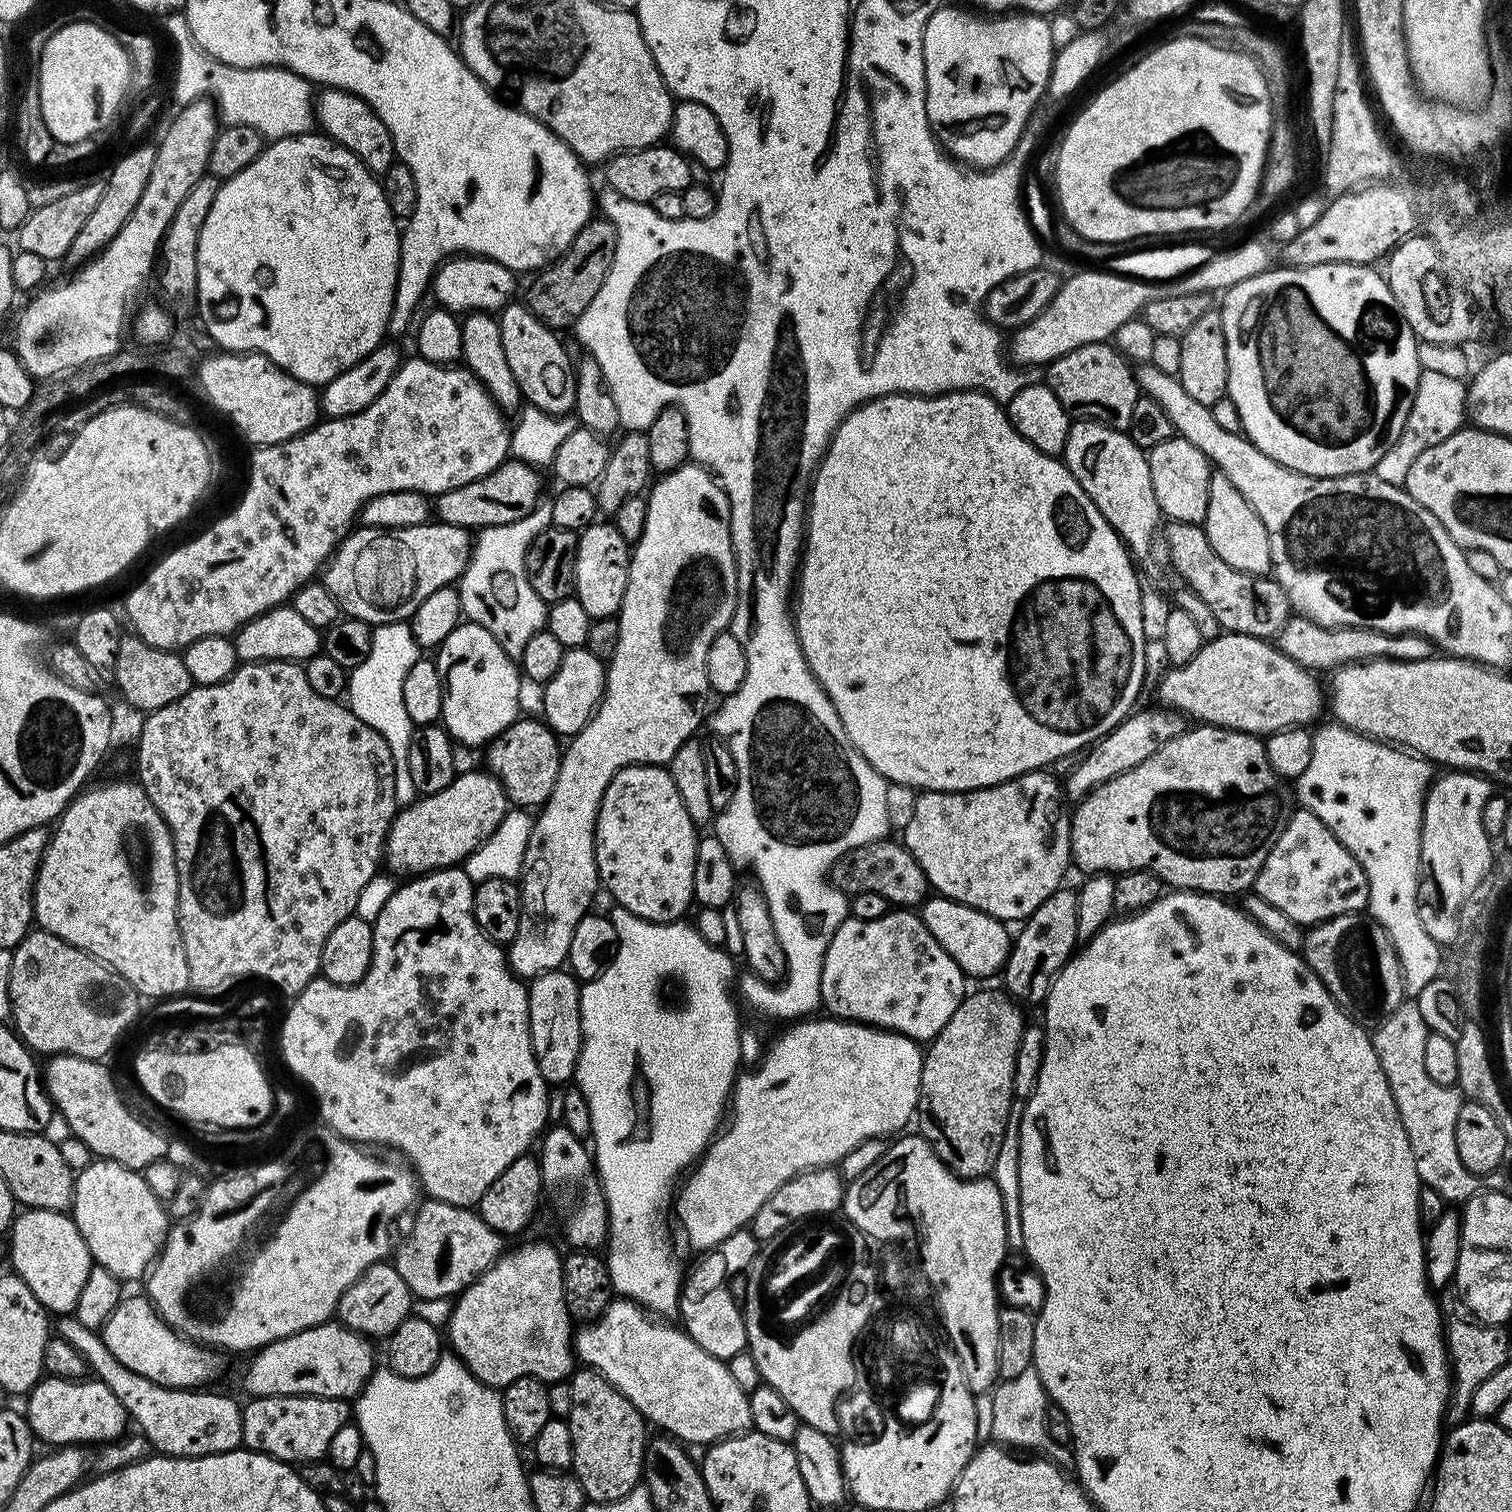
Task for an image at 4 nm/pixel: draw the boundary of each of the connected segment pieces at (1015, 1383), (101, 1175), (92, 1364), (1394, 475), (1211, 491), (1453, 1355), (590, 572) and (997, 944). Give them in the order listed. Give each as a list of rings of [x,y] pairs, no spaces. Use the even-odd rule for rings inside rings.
[[[1027,1368],[1022,1370],[1016,1378],[1009,1380],[1001,1379],[999,1383],[991,1389],[992,1396],[992,1436],[993,1441],[999,1442],[1004,1446],[1017,1446],[1021,1444],[1024,1448],[1041,1448],[1043,1455],[1047,1459],[1061,1465],[1068,1466],[1073,1463],[1074,1452],[1069,1445],[1059,1445],[1054,1438],[1050,1438],[1047,1433],[1047,1408],[1049,1406],[1048,1392],[1042,1386],[1042,1378],[1038,1378],[1035,1368]]]
[[[93,1159],[88,1168],[78,1172],[70,1209],[93,1261],[110,1270],[121,1282],[145,1275],[164,1247],[170,1227],[169,1213],[161,1199],[139,1171],[113,1160]]]
[[[64,1314],[55,1321],[55,1331],[74,1346],[88,1364],[91,1375],[110,1386],[110,1391],[126,1406],[131,1423],[144,1431],[157,1453],[166,1456],[213,1456],[219,1452],[234,1452],[243,1445],[242,1408],[228,1396],[219,1396],[212,1390],[167,1388],[126,1370],[118,1358],[110,1354],[103,1335],[99,1331],[82,1326],[74,1314]]]
[[[1421,369],[1415,393],[1412,396],[1410,414],[1406,418],[1406,426],[1394,444],[1379,459],[1374,474],[1391,485],[1402,486],[1409,473],[1410,466],[1419,454],[1424,453],[1431,446],[1444,442],[1463,427],[1467,413],[1467,385],[1458,379],[1450,378],[1439,372]]]
[[[1213,475],[1212,481],[1208,483],[1208,505],[1204,508],[1202,527],[1210,546],[1230,566],[1234,566],[1239,572],[1257,574],[1256,572],[1271,573],[1272,559],[1270,558],[1270,538],[1262,518],[1242,498],[1242,494],[1230,482],[1230,478],[1224,475]]]
[[[1452,1298],[1448,1308],[1446,1304],[1442,1319],[1450,1357],[1450,1372],[1454,1381],[1448,1409],[1445,1412],[1445,1423],[1453,1428],[1469,1419],[1474,1391],[1477,1390],[1478,1384],[1484,1382],[1490,1374],[1494,1374],[1498,1366],[1505,1364],[1510,1359],[1510,1352],[1508,1352],[1508,1336],[1504,1333],[1505,1329],[1498,1324],[1480,1323],[1458,1298]]]
[[[597,522],[579,533],[576,545],[576,587],[574,599],[582,602],[593,620],[615,617],[620,611],[628,585],[630,544],[623,540],[615,523]]]
[[[939,894],[925,899],[918,915],[924,921],[924,925],[934,934],[934,938],[958,962],[958,966],[964,972],[965,977],[992,976],[1001,971],[1008,962],[1008,953],[1012,946],[1013,937],[1008,936],[1005,921],[996,920],[990,914],[980,912],[957,900],[948,900]]]

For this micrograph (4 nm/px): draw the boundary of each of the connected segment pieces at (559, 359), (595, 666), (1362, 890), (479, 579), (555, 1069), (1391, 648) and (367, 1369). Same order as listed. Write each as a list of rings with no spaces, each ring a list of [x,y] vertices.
[[[510,302],[498,314],[506,362],[509,363],[515,381],[518,382],[521,395],[529,405],[539,408],[544,413],[565,417],[575,409],[577,396],[575,369],[571,355],[566,351],[565,343],[558,340],[559,335],[553,329],[546,327],[536,315],[529,311],[527,305],[516,303]]]
[[[587,646],[570,648],[565,651],[562,666],[558,666],[558,674],[543,685],[544,713],[542,719],[557,737],[571,738],[577,736],[588,725],[588,720],[596,713],[600,700],[604,696],[605,661],[594,658]]]
[[[1300,806],[1297,807],[1297,812],[1289,818],[1288,821],[1283,821],[1282,827],[1279,829],[1278,835],[1272,841],[1272,848],[1266,854],[1266,862],[1262,866],[1262,870],[1256,875],[1254,892],[1261,896],[1261,901],[1264,904],[1274,906],[1278,910],[1282,910],[1282,914],[1286,914],[1286,918],[1290,918],[1295,924],[1301,926],[1311,926],[1320,924],[1323,920],[1329,920],[1335,916],[1345,916],[1348,912],[1357,914],[1363,913],[1368,906],[1368,876],[1364,872],[1364,867],[1360,865],[1346,850],[1346,846],[1342,846],[1342,842],[1338,842],[1338,838],[1331,830],[1322,822],[1322,818],[1318,818],[1309,808]]]
[[[541,502],[526,518],[518,518],[518,522],[483,529],[475,537],[472,558],[458,581],[463,615],[494,634],[502,650],[513,658],[520,657],[530,638],[546,628],[546,605],[530,586],[524,559],[534,538],[551,524],[552,505]]]
[[[568,970],[543,972],[527,985],[532,1049],[536,1055],[538,1070],[542,1070],[542,1078],[552,1086],[567,1085],[576,1074],[576,1063],[584,1041],[580,1021],[581,987],[581,981]]]
[[[1293,615],[1281,630],[1278,647],[1291,660],[1297,660],[1309,670],[1335,670],[1349,662],[1367,662],[1381,658],[1422,662],[1431,660],[1434,656],[1432,641],[1425,636],[1416,636],[1413,632],[1405,632],[1401,636],[1387,636],[1385,632],[1375,632],[1369,628],[1323,628],[1298,615]]]
[[[339,1322],[307,1328],[259,1349],[244,1372],[244,1388],[249,1397],[321,1396],[351,1401],[372,1377],[372,1344],[371,1339]]]

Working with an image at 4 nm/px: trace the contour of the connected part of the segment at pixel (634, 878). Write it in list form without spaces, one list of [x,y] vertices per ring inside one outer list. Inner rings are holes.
[[[632,764],[623,768],[606,786],[596,819],[596,869],[603,891],[608,891],[628,916],[649,920],[652,924],[670,924],[694,904],[694,858],[697,825],[692,823],[674,778],[667,767],[658,764]]]

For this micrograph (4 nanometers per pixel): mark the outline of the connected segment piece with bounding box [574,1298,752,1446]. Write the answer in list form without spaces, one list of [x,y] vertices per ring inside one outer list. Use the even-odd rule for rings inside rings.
[[[623,1298],[613,1299],[602,1315],[594,1322],[575,1333],[574,1336],[574,1352],[578,1357],[581,1365],[595,1368],[604,1377],[610,1381],[615,1388],[627,1398],[640,1413],[644,1415],[645,1421],[649,1425],[657,1424],[657,1429],[663,1430],[665,1433],[671,1434],[675,1439],[683,1442],[685,1445],[693,1446],[692,1444],[704,1444],[703,1446],[711,1446],[718,1440],[727,1440],[728,1437],[743,1433],[745,1430],[752,1428],[752,1415],[750,1414],[750,1402],[748,1401],[748,1393],[742,1390],[742,1386],[738,1386],[738,1382],[734,1382],[734,1374],[730,1374],[727,1363],[718,1358],[714,1358],[710,1354],[706,1354],[706,1350],[702,1350],[702,1346],[698,1346],[698,1342],[694,1342],[688,1333],[681,1330],[679,1327],[671,1328],[668,1324],[659,1324],[659,1319],[653,1318],[640,1305],[635,1304],[633,1300]]]

